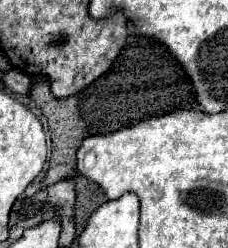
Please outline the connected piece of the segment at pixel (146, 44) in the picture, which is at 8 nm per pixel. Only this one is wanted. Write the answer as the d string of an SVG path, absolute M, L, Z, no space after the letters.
M131 35L125 47L121 49L119 57L115 59L113 67L99 81L91 83L85 91L65 101L53 97L47 77L33 79L29 97L47 117L51 141L53 141L49 171L43 181L43 187L49 187L63 179L75 181L75 191L77 191L77 203L73 213L75 227L85 227L91 213L99 205L107 203L103 189L99 189L99 185L95 185L87 177L79 175L75 169L75 151L79 149L81 139L85 139L87 135L111 133L121 127L135 125L141 119L157 117L169 111L193 109L193 105L197 105L197 99L191 87L193 87L191 79L185 75L185 69L173 59L169 49L147 35Z

